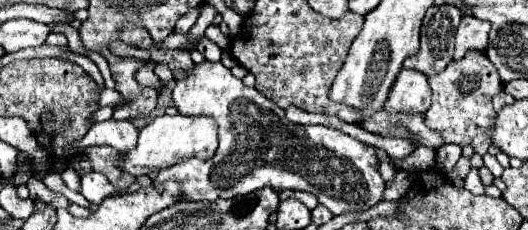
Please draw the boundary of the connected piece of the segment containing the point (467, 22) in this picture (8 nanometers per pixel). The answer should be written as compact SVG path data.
M463 16L461 24L457 28L457 34L455 34L453 60L461 60L469 50L487 52L489 30L491 30L489 22L479 20L475 16Z

